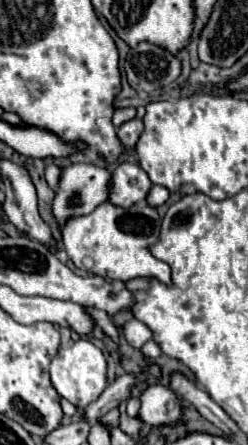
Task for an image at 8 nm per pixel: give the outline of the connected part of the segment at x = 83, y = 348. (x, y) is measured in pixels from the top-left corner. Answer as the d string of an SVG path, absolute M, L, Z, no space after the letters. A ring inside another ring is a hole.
M81 338L71 346L59 348L57 356L51 360L51 382L59 396L63 396L77 408L85 408L87 404L91 404L91 400L99 398L107 384L107 362L103 352L87 338Z

